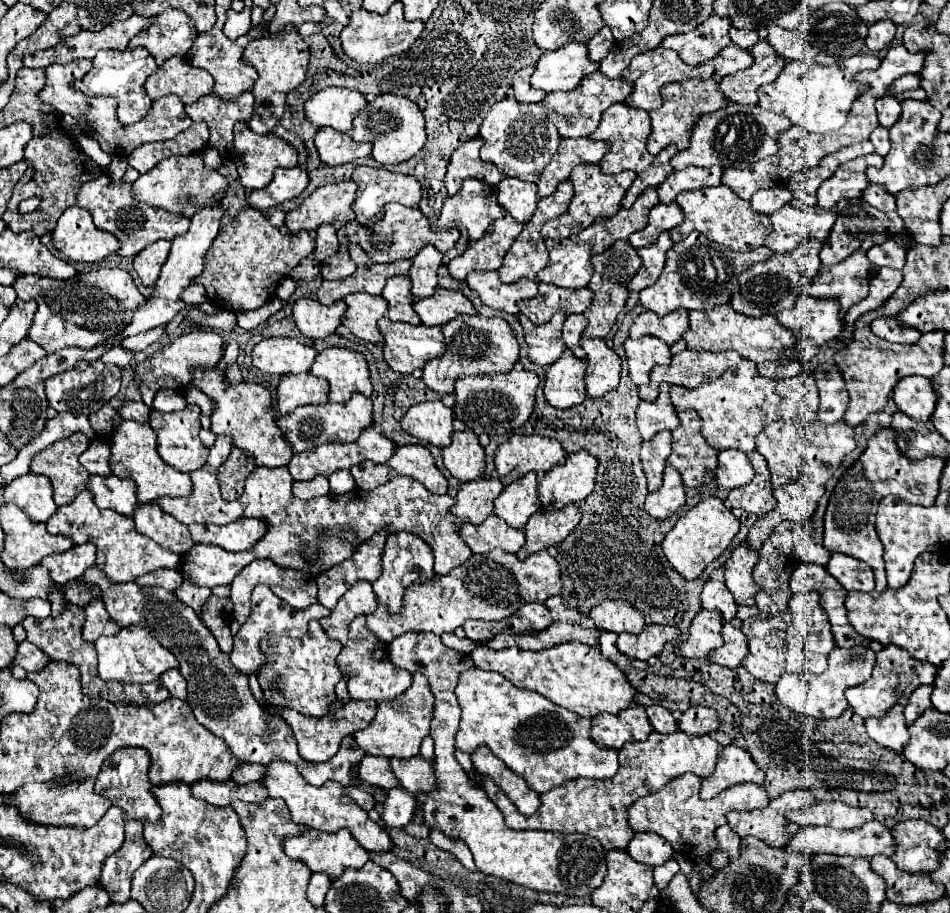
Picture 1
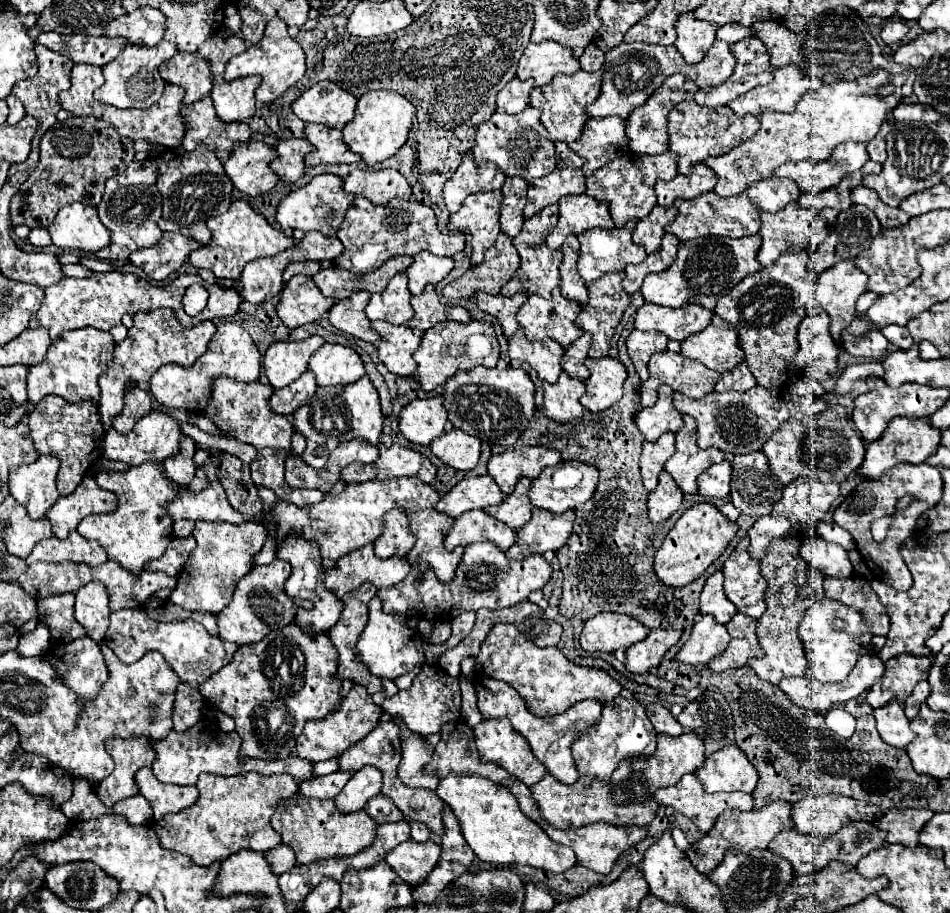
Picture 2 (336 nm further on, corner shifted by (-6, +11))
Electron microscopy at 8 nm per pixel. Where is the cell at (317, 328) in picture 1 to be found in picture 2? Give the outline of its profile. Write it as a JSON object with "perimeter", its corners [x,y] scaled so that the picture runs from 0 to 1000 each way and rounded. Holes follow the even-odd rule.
{"perimeter":[[[309,302],[305,309],[299,311],[291,340],[293,348],[303,359],[314,359],[318,355],[337,350],[349,335],[352,329],[339,324],[328,304]]]}

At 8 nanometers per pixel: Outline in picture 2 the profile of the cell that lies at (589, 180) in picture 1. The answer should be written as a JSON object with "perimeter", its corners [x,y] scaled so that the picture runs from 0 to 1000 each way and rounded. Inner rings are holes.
{"perimeter":[[[611,212],[606,217],[589,217],[589,237],[587,248],[575,258],[579,274],[589,274],[596,258],[613,256],[621,250],[646,250],[646,243],[640,234],[640,226],[629,223],[625,217]]]}

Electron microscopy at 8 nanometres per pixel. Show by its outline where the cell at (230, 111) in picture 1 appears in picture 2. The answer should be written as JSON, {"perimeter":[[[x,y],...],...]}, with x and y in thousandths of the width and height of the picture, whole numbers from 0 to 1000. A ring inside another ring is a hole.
{"perimeter":[[[221,104],[206,110],[202,116],[196,116],[189,120],[194,127],[194,162],[204,162],[208,158],[215,158],[221,164],[238,164],[242,166],[248,156],[261,156],[265,149],[265,142],[257,134],[232,134]]]}

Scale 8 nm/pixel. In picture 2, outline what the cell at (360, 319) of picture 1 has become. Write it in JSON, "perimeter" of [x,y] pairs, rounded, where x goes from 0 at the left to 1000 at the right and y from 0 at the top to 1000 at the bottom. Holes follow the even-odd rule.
{"perimeter":[[[381,318],[379,322],[371,322],[371,326],[364,326],[362,331],[354,331],[345,342],[345,350],[352,359],[396,379],[396,375],[400,375],[400,366],[389,361],[389,350],[383,344],[387,329],[389,322]]]}

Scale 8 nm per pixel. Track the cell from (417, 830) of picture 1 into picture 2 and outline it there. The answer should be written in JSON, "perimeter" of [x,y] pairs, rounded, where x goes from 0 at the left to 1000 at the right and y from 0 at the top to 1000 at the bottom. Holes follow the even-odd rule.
{"perimeter":[[[432,898],[432,907],[434,907],[434,920],[438,920],[438,922],[448,922],[448,920],[453,918],[453,909],[451,909],[451,905],[446,905],[444,900]]]}

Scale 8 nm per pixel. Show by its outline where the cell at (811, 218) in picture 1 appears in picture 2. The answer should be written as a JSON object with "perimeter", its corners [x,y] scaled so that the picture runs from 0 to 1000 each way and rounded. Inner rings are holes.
{"perimeter":[[[832,221],[825,230],[817,232],[817,234],[800,234],[800,258],[802,258],[802,267],[798,272],[798,287],[802,291],[813,291],[821,278],[825,276],[840,276],[840,274],[848,274],[855,276],[859,274],[859,269],[863,265],[867,265],[872,261],[872,256],[876,254],[876,248],[880,245],[882,232],[880,230],[867,230],[863,234],[855,234],[853,230],[846,230],[840,226],[840,221]]]}

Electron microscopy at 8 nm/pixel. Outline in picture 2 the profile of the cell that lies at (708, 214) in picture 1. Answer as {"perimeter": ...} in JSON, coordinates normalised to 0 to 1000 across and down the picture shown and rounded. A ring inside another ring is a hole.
{"perimeter":[[[743,210],[728,219],[712,219],[709,226],[714,228],[714,237],[701,248],[701,254],[712,258],[716,265],[737,258],[783,261],[798,256],[800,250],[800,230],[796,230],[796,226],[787,221],[787,215],[783,210],[779,215],[768,215],[768,217],[758,217],[752,210]]]}

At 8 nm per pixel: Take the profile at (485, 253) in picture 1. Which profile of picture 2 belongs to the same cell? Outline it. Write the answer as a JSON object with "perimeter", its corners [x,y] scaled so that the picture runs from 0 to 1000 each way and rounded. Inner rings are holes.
{"perimeter":[[[526,256],[524,263],[520,265],[520,274],[514,274],[509,278],[509,287],[505,291],[495,294],[495,298],[472,311],[465,318],[465,322],[472,329],[495,326],[501,320],[512,320],[522,324],[526,322],[526,315],[539,307],[541,298],[545,296],[545,289],[547,280],[543,278],[539,263]]]}

